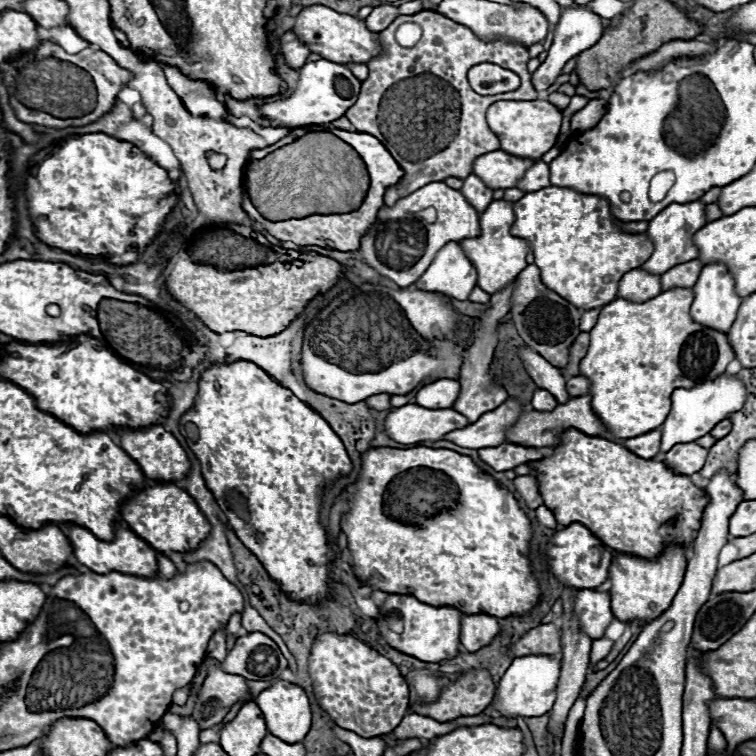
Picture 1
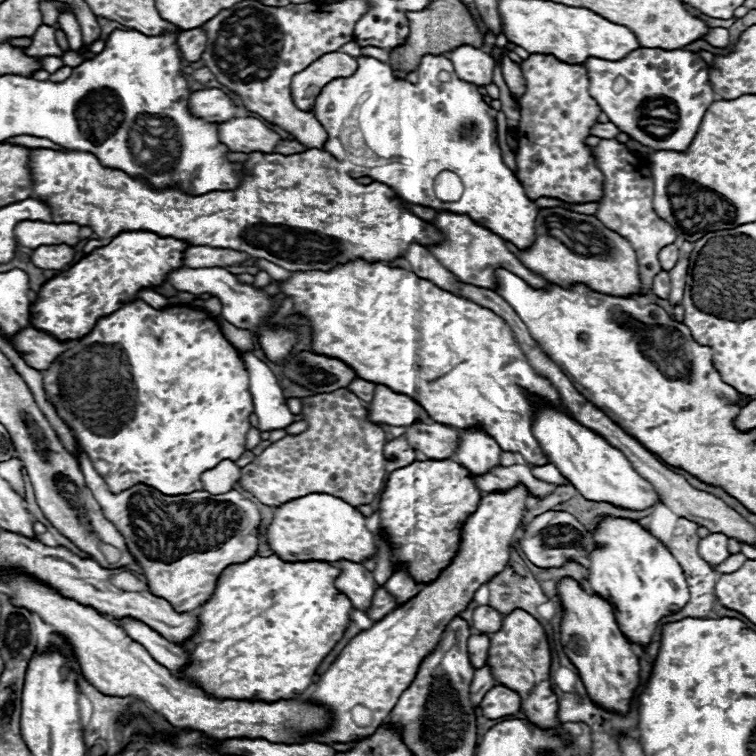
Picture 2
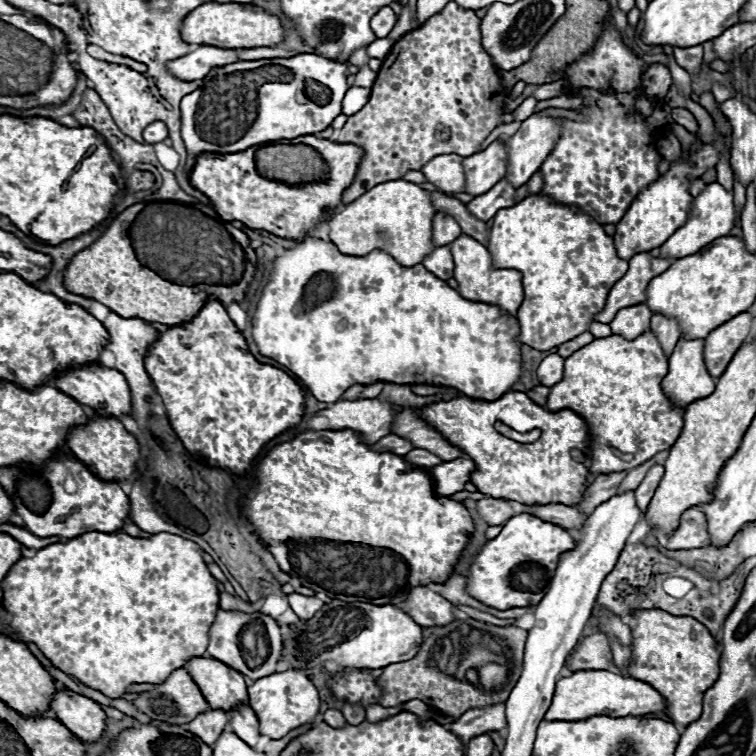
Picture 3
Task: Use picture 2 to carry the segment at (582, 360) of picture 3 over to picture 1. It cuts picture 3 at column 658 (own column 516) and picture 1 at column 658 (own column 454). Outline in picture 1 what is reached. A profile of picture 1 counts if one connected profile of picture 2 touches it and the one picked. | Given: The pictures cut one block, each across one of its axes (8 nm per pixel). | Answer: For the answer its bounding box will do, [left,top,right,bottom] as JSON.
[580,288,734,438]

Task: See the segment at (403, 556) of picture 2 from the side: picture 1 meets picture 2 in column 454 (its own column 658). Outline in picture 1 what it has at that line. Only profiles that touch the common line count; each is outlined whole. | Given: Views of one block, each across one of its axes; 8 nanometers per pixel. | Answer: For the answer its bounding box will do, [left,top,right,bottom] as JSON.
[528,428,708,558]

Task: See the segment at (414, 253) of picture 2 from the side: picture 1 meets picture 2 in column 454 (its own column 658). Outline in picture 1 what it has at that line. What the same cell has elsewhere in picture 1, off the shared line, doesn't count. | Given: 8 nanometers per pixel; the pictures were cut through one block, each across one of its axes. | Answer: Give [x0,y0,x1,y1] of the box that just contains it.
[618,268,660,302]

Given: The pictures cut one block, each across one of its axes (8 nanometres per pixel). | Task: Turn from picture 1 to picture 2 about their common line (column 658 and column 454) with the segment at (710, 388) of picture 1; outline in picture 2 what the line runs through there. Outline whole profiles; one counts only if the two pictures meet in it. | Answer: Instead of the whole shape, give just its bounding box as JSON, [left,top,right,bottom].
[454,426,502,474]

